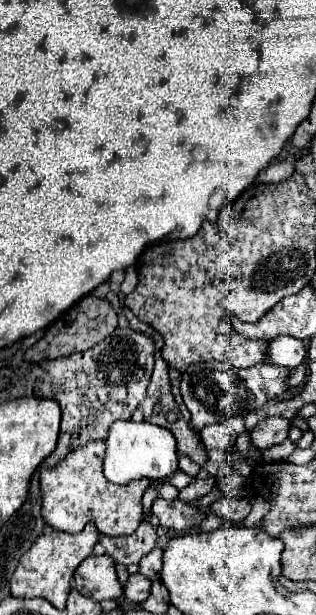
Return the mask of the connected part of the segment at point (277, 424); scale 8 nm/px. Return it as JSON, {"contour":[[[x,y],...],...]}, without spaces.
{"contour":[[[280,416],[266,418],[252,430],[252,444],[258,446],[260,450],[280,444],[282,440],[288,438],[288,430],[290,430],[288,418],[280,418]]]}

